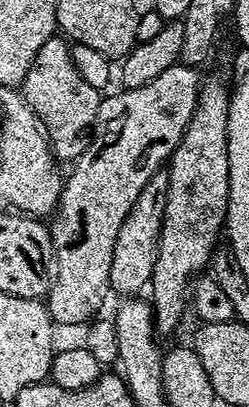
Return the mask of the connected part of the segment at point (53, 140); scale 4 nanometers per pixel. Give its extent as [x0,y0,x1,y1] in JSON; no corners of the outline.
[22,36,102,160]

